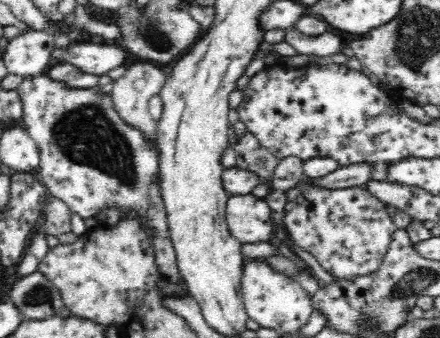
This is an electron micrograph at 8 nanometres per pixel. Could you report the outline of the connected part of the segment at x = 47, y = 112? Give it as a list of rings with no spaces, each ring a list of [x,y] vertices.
[[[39,74],[25,78],[16,89],[23,102],[23,115],[20,126],[35,140],[40,154],[41,183],[50,196],[57,197],[69,206],[69,210],[81,218],[94,218],[98,212],[104,212],[113,206],[121,210],[145,210],[153,217],[153,226],[157,229],[155,250],[156,262],[163,278],[174,285],[183,283],[179,273],[175,248],[168,236],[168,224],[160,185],[151,184],[151,178],[159,173],[159,152],[141,139],[137,131],[122,123],[121,118],[113,111],[113,102],[109,94],[97,94],[89,89],[67,88],[61,82],[55,82],[49,76]]]

